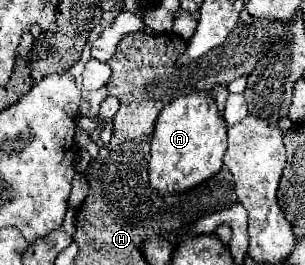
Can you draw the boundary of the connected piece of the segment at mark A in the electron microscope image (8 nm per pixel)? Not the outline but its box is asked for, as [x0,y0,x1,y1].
[148,93,226,195]

